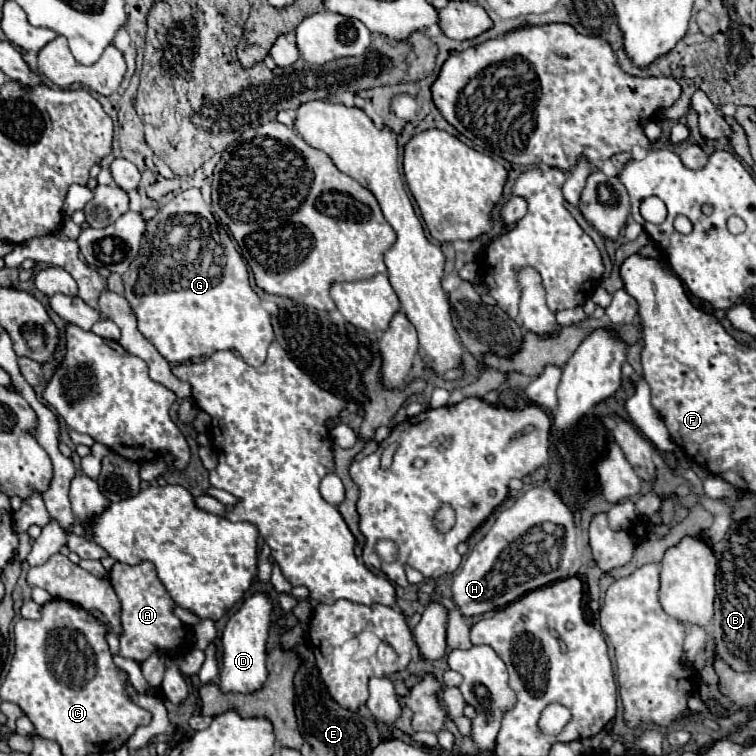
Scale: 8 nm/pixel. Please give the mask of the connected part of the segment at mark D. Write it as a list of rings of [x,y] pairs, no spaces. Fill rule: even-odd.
[[[259,593],[243,601],[241,609],[229,617],[223,635],[221,635],[221,647],[223,647],[223,665],[219,675],[219,689],[223,693],[255,693],[263,687],[267,679],[265,669],[265,643],[271,627],[271,601],[267,595]]]

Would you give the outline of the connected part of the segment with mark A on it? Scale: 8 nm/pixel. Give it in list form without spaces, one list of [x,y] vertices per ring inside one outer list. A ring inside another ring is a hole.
[[[143,561],[141,565],[125,565],[115,563],[109,571],[109,581],[121,601],[121,623],[123,623],[123,635],[121,635],[121,655],[125,659],[133,659],[137,663],[143,663],[151,653],[155,651],[167,651],[167,653],[185,653],[189,651],[189,629],[185,623],[181,623],[173,615],[173,599],[165,591],[165,587],[157,581],[153,565]]]

